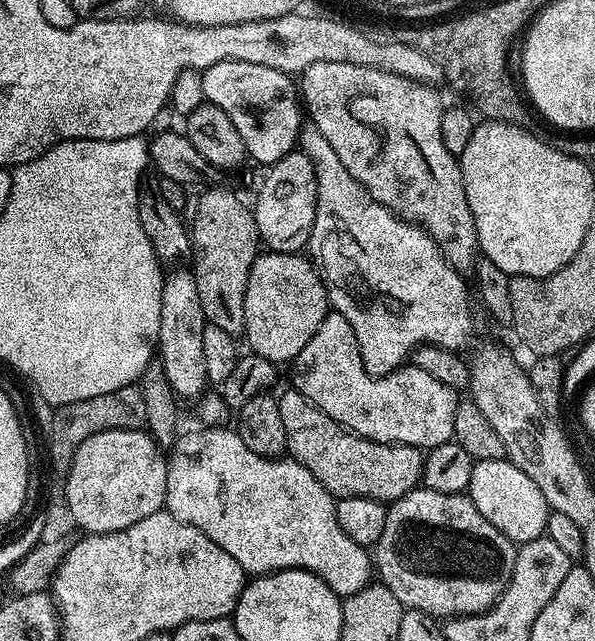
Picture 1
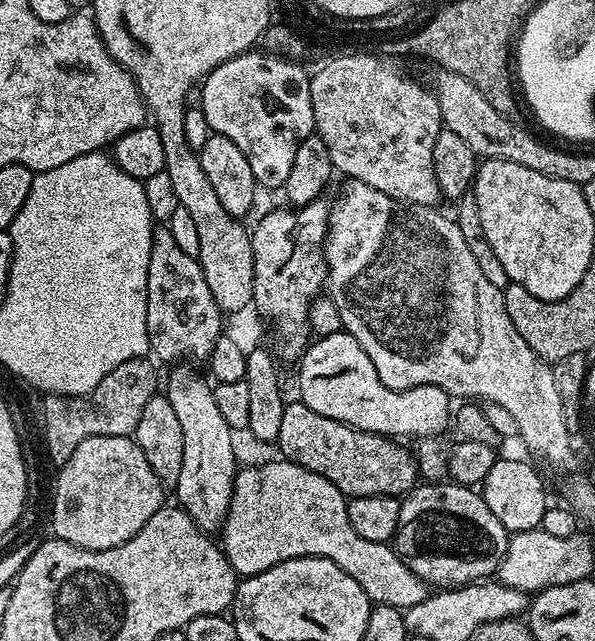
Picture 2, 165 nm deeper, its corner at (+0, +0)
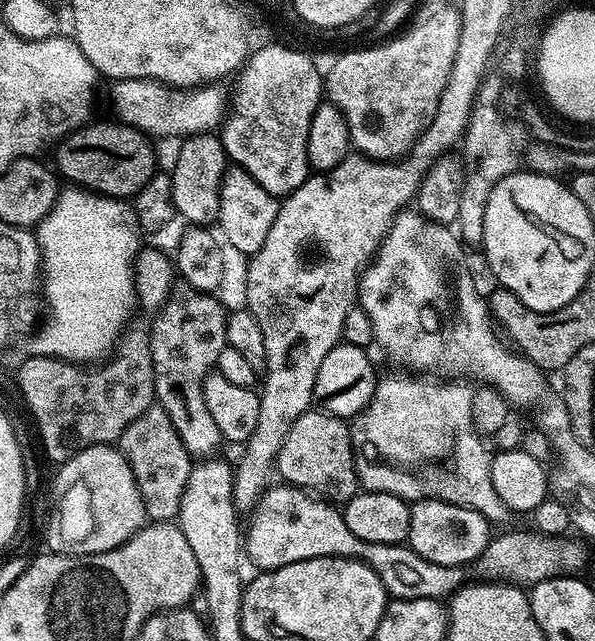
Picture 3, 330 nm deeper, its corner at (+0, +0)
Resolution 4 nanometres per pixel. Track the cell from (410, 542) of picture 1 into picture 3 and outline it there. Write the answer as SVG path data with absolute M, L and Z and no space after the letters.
M417 500L411 505L411 510L407 547L413 548L417 554L430 562L438 562L446 566L470 564L488 545L489 521L474 509L440 500Z

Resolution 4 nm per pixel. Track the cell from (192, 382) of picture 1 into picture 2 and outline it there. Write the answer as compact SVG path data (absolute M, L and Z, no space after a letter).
M180 362L168 376L168 389L166 395L170 406L174 406L174 415L182 426L182 474L178 474L178 482L174 489L179 507L190 514L190 518L198 527L211 530L219 529L224 523L228 510L228 501L232 499L232 484L236 480L238 465L234 458L233 447L230 446L232 429L226 426L226 418L218 414L218 406L214 406L213 385L207 379L203 380L188 362Z

